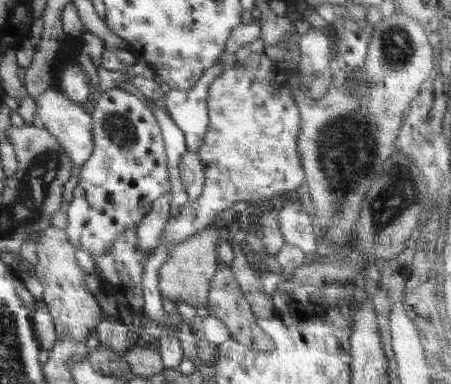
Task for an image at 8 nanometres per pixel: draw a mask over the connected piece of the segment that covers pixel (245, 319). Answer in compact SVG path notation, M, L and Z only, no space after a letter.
M220 262L216 272L212 277L209 287L209 303L206 306L210 315L219 318L228 327L231 338L238 341L252 350L274 350L275 343L270 340L267 334L264 334L262 327L258 325L258 318L252 313L248 301L240 291L240 287L234 278L232 269L228 264Z

